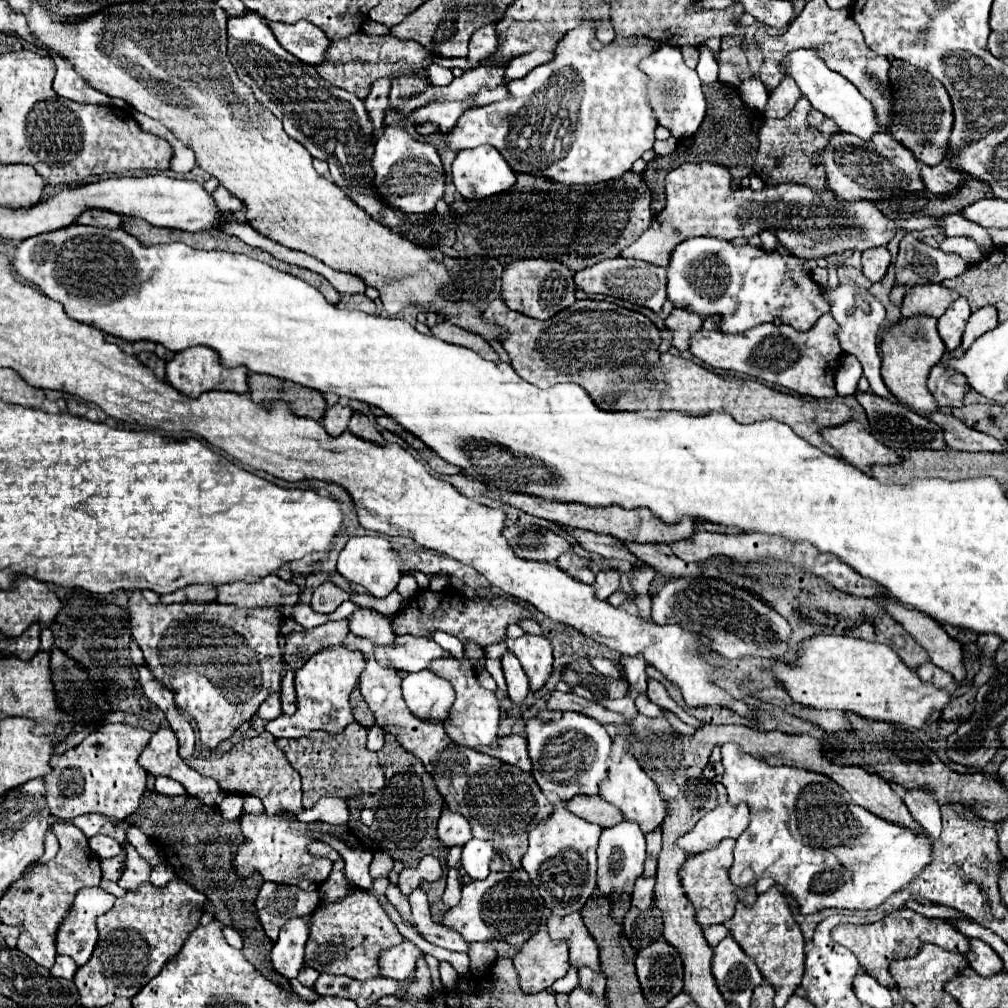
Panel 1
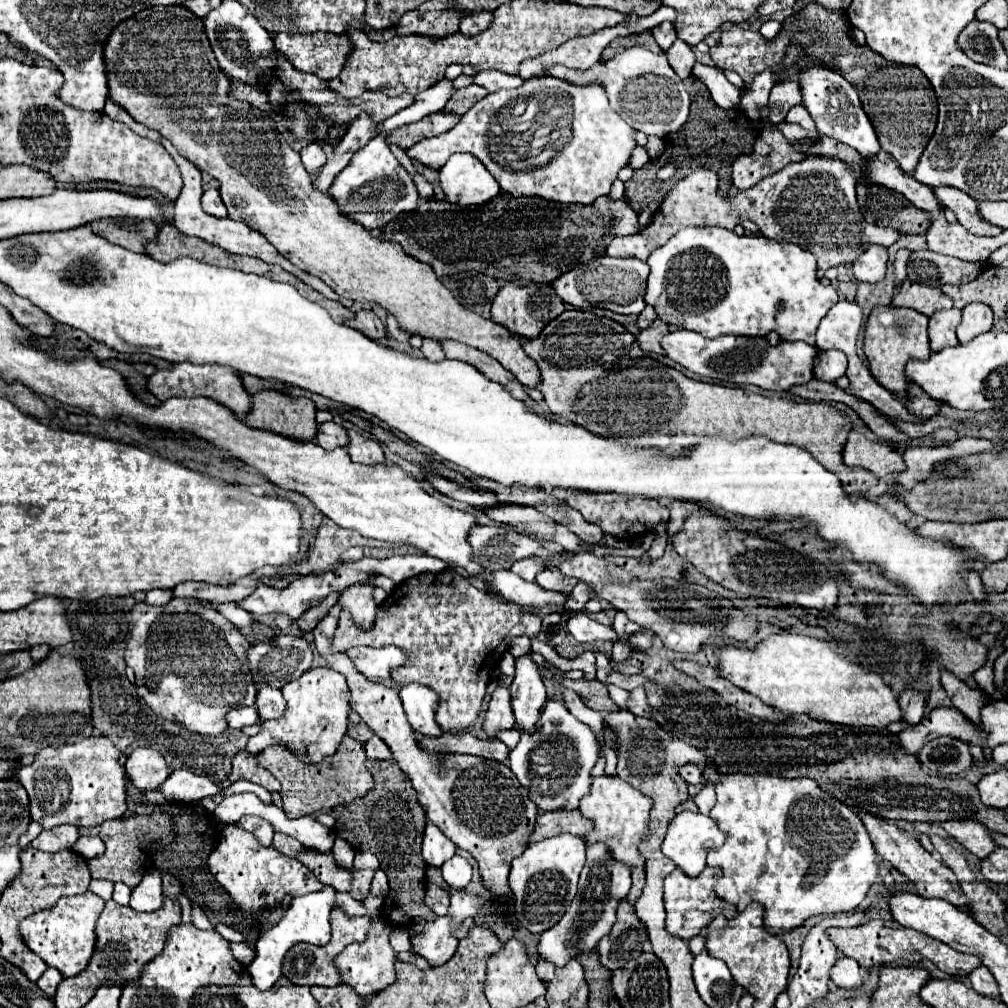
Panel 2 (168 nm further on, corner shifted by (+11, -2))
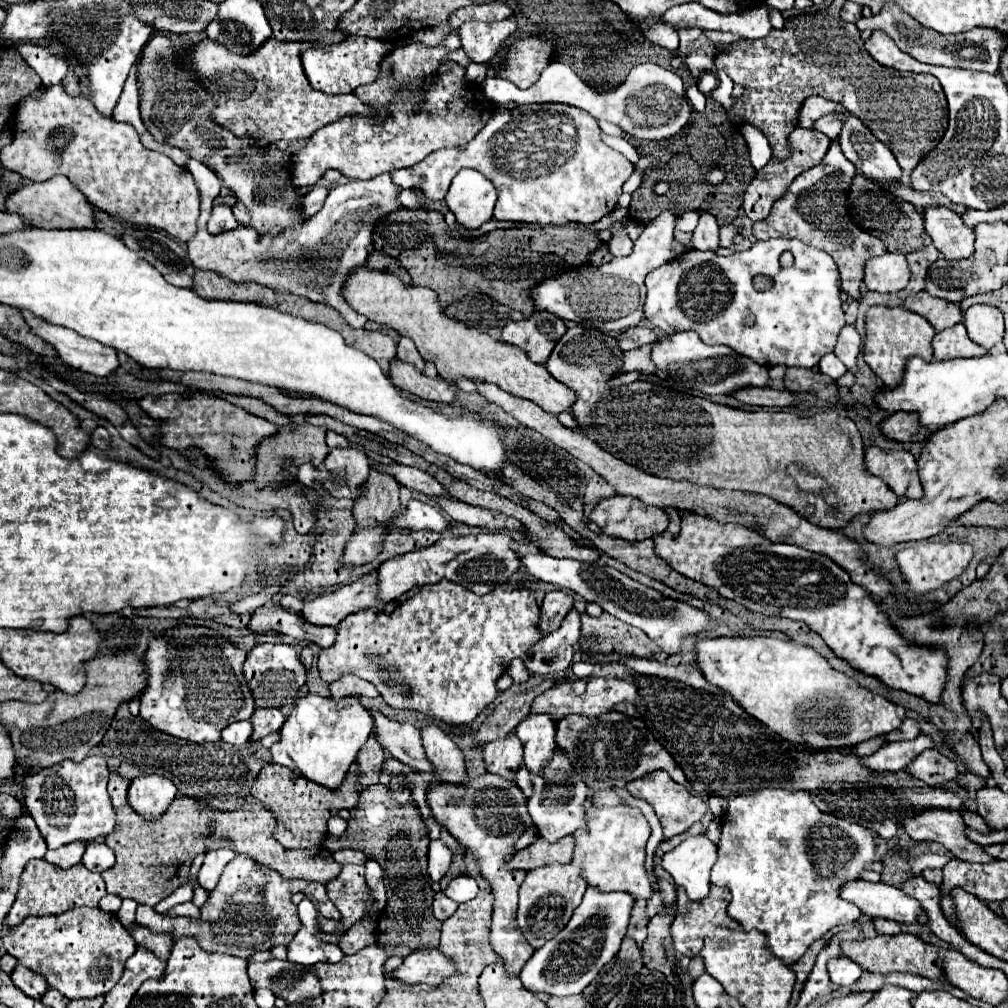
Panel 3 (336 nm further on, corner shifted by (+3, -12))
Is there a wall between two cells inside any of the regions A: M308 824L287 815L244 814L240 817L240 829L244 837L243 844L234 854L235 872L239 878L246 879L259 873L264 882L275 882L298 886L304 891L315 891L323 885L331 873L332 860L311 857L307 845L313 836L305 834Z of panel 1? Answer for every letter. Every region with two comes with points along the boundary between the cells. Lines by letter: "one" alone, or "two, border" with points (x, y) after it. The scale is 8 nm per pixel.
A: one

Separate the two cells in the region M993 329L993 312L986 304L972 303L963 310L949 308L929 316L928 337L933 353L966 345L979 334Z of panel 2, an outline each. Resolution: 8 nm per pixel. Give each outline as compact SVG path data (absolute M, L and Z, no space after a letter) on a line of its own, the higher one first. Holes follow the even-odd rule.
M972 303L962 311L962 319L957 326L959 345L966 345L979 334L993 329L993 312L986 304Z
M958 308L939 310L929 316L928 337L933 353L959 345L956 330L962 319Z

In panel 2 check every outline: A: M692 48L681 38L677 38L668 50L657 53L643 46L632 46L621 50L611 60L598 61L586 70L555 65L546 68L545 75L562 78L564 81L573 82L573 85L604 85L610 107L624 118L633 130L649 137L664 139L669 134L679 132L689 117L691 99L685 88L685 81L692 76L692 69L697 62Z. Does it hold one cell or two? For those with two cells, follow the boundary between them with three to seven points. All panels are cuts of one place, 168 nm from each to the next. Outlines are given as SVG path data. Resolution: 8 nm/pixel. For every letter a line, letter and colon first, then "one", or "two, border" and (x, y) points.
A: two, border (665, 51), (667, 62), (673, 71), (684, 81)

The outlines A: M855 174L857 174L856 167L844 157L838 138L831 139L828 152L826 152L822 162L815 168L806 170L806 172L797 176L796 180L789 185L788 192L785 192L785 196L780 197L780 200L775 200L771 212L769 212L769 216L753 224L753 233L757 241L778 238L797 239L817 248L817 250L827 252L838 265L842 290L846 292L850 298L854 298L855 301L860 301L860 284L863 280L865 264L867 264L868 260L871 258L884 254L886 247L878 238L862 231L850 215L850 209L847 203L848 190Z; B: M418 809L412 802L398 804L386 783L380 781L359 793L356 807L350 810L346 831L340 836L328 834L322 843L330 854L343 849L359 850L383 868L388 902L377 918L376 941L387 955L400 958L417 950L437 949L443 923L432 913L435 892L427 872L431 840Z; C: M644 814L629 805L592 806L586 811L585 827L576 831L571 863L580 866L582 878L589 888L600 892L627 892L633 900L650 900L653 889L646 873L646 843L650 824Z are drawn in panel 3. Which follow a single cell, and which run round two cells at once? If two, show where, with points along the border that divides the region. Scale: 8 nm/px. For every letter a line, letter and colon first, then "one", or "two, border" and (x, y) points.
A: one
B: one
C: one

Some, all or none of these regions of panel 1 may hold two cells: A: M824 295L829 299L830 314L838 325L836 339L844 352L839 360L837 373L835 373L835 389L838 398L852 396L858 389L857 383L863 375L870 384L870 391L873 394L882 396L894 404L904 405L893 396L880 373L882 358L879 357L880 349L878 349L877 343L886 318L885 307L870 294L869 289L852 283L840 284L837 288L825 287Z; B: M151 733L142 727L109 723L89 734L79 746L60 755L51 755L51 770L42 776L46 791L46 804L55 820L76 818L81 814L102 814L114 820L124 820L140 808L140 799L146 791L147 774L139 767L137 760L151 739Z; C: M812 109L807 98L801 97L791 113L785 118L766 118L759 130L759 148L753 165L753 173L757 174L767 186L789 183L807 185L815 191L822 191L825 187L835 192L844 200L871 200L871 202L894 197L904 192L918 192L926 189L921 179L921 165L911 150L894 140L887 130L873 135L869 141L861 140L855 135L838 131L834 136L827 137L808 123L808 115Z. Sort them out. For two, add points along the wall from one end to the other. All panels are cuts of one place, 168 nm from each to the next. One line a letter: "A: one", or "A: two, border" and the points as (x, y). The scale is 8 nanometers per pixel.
A: two, border (844, 353), (851, 354), (861, 364), (862, 374)
B: one
C: two, border (828, 137), (826, 148), (819, 155), (823, 162), (826, 186)

